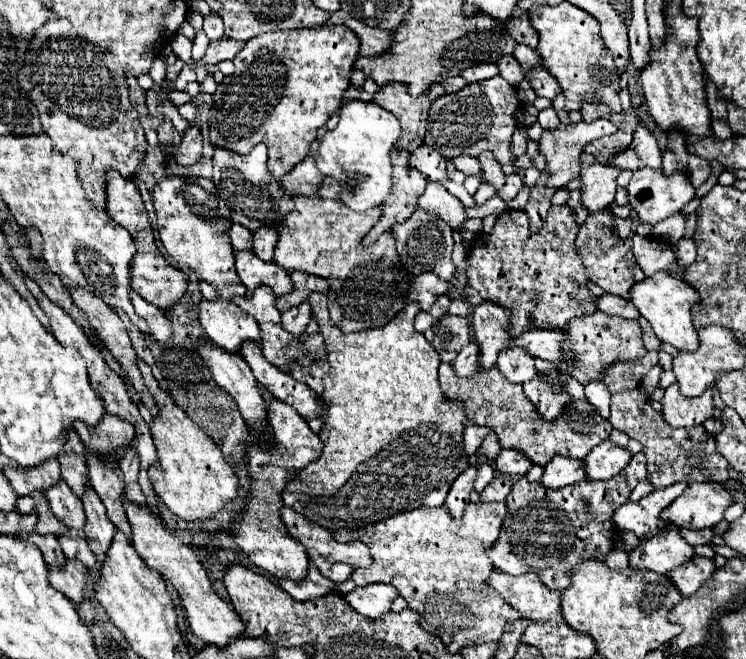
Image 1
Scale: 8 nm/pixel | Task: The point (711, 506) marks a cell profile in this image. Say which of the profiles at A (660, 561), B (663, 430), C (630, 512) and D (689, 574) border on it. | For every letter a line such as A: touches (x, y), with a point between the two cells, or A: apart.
A: touches (674, 524)
B: touches (707, 481)
C: touches (671, 503)
D: apart

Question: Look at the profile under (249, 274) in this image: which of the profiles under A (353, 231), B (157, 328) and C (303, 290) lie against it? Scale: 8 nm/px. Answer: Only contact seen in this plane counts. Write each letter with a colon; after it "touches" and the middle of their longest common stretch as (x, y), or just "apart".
A: touches (281, 266)
B: apart
C: touches (292, 286)

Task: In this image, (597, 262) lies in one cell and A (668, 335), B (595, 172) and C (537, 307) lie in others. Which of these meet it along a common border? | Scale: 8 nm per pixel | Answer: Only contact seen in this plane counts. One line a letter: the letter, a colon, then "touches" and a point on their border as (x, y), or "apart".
A: touches (634, 284)
B: touches (599, 209)
C: touches (580, 256)

